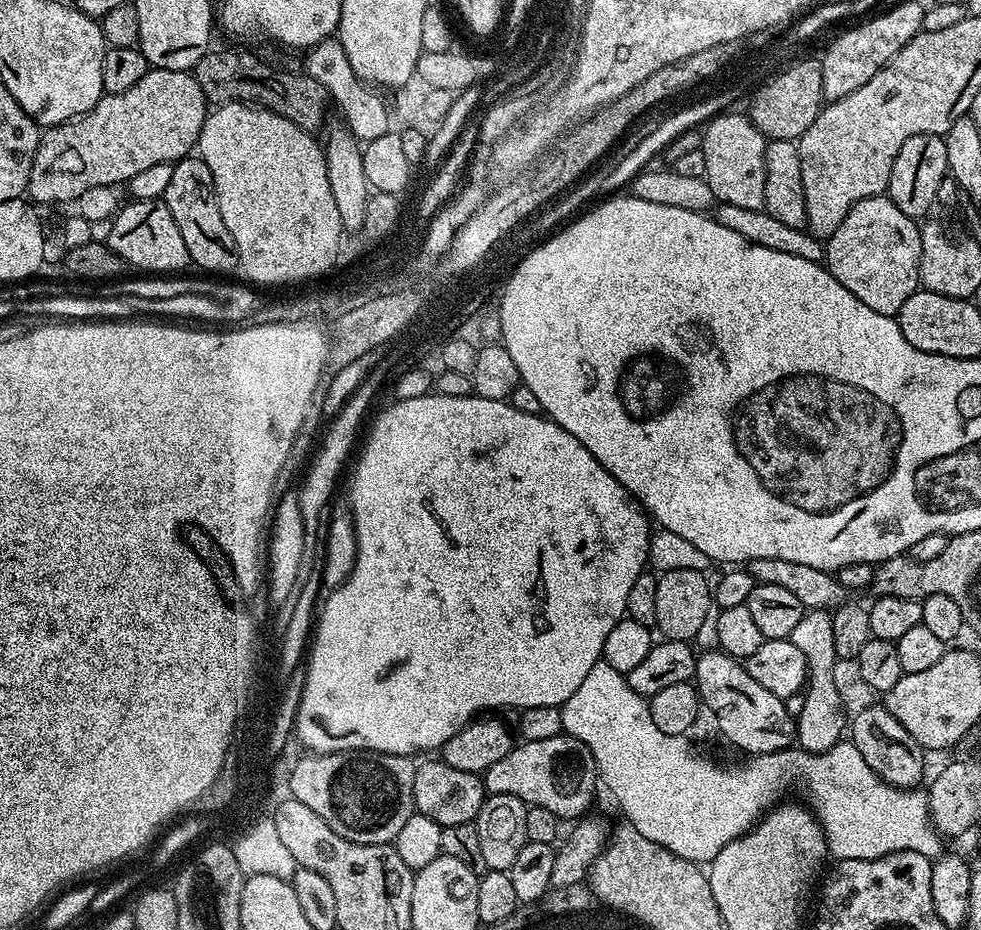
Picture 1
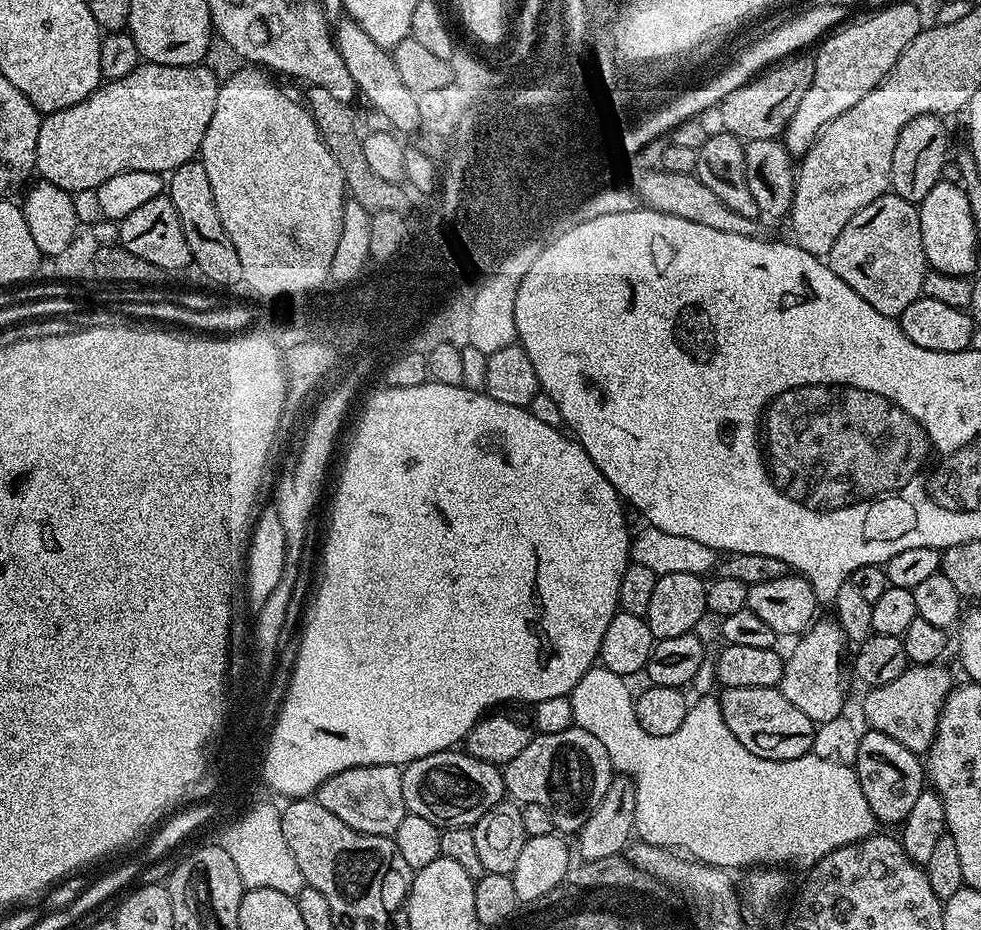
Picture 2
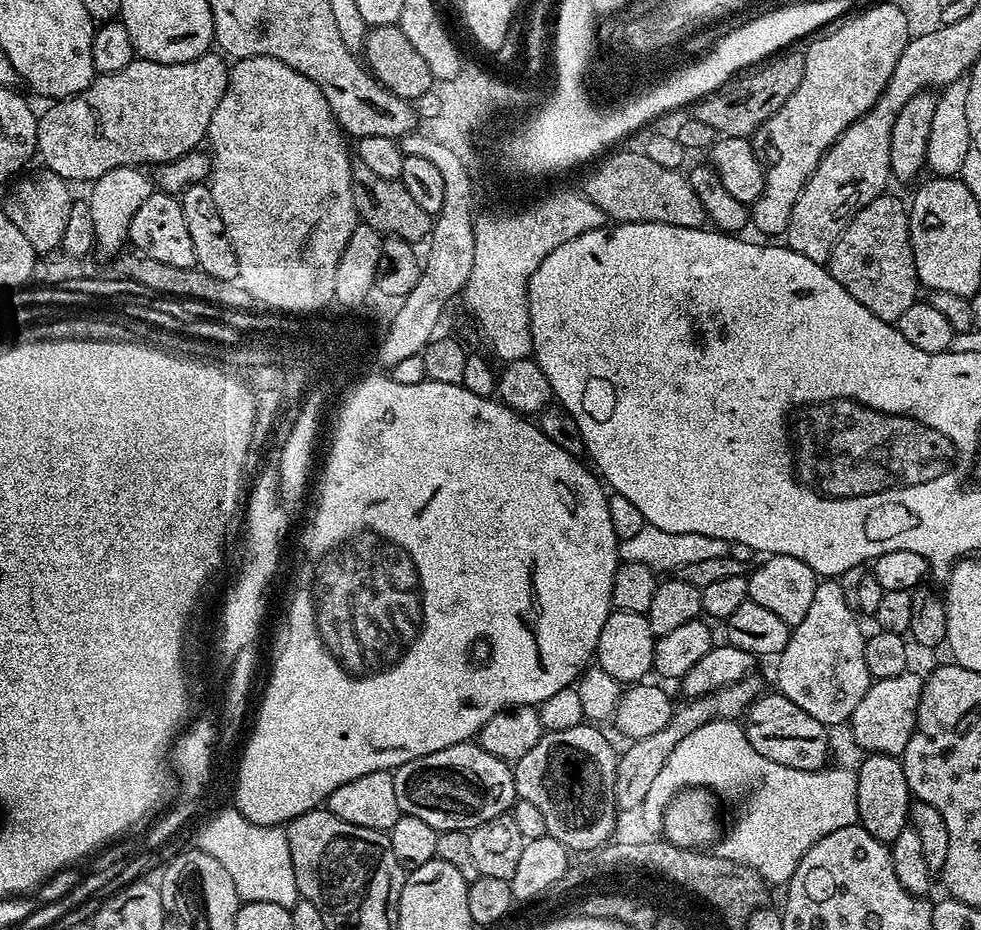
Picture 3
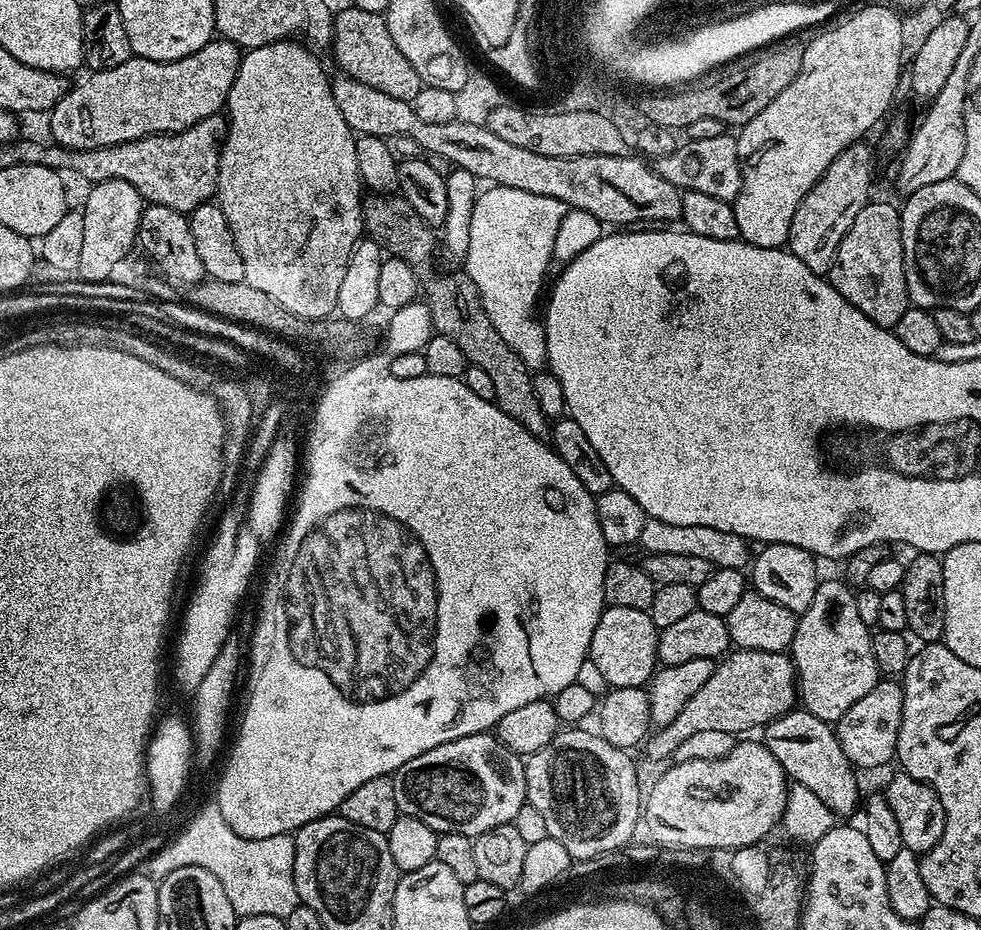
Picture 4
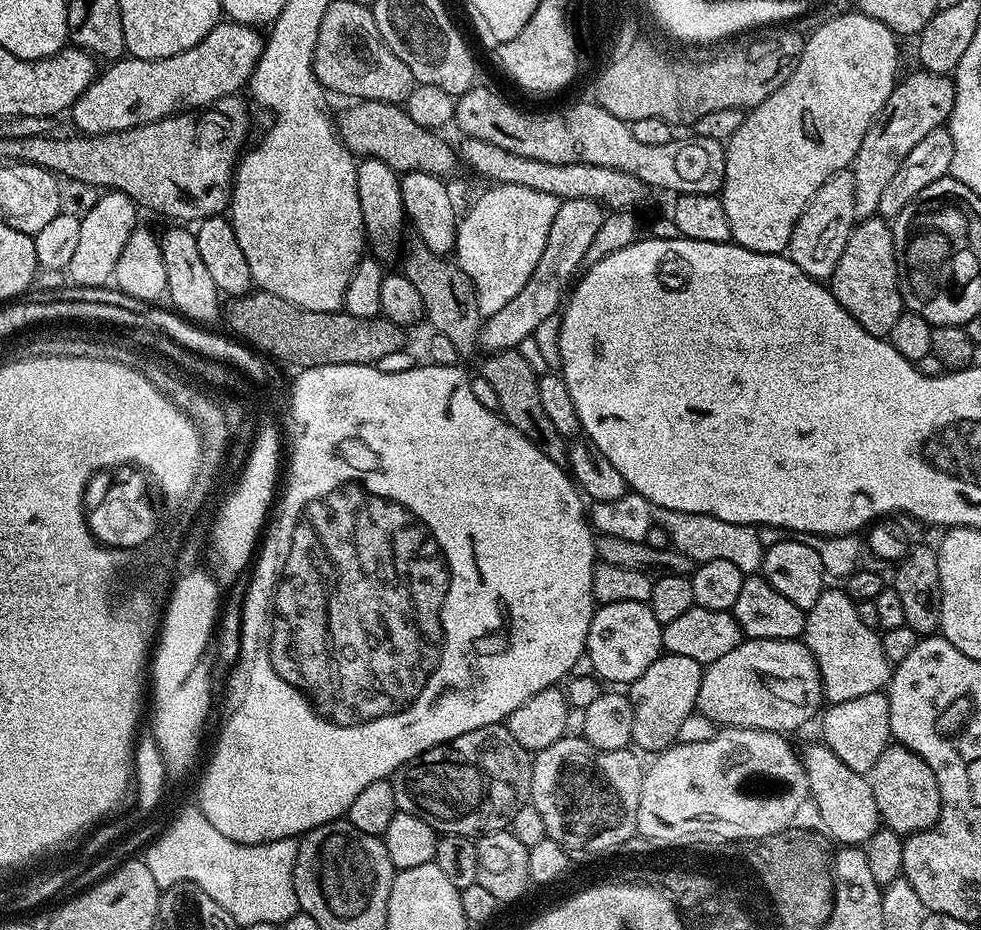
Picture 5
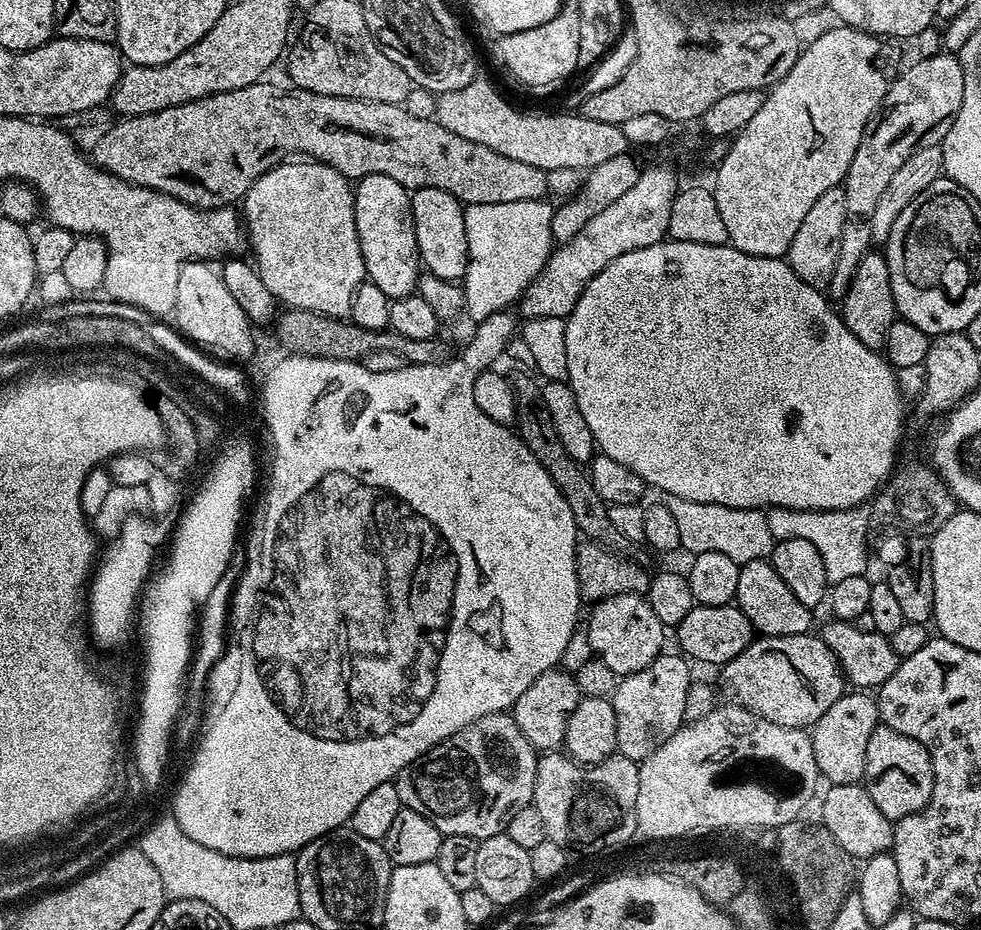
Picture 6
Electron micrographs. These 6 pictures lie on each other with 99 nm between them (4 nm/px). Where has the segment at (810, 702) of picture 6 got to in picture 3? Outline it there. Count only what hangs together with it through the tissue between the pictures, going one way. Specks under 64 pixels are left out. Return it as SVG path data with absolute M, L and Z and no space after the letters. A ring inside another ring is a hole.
M759 675L744 676L738 682L728 684L725 688L719 688L710 696L692 698L687 701L685 708L677 707L673 711L670 722L658 730L658 734L650 734L650 738L633 740L627 746L625 752L619 753L616 762L616 777L614 778L614 798L616 799L617 809L621 813L632 812L643 809L646 794L650 794L650 785L654 778L662 771L662 766L666 766L666 758L686 738L686 734L694 734L698 726L706 726L706 722L711 720L736 720L747 713L748 707L756 703L762 695L760 689Z

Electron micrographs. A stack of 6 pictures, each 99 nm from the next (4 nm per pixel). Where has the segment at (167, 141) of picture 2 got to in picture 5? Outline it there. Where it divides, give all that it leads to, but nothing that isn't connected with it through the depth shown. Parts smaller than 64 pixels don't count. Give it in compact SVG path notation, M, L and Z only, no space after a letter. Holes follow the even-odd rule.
M221 22L213 26L210 34L202 38L190 50L174 54L161 60L143 60L137 56L121 58L109 63L108 68L99 73L90 87L72 104L70 117L76 123L75 131L86 136L101 136L111 132L130 130L134 126L146 126L158 122L164 116L176 116L180 112L195 112L197 108L206 108L223 96L239 93L252 79L252 71L264 49L265 37L260 36L251 24Z

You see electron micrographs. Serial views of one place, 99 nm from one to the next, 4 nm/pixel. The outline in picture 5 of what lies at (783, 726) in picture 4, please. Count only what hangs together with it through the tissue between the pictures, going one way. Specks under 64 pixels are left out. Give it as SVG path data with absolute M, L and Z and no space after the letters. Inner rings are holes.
M822 742L803 749L802 759L808 775L808 790L811 803L816 803L823 831L837 845L864 846L868 839L882 827L880 811L874 802L874 790L868 785L867 775L850 770L840 758Z

